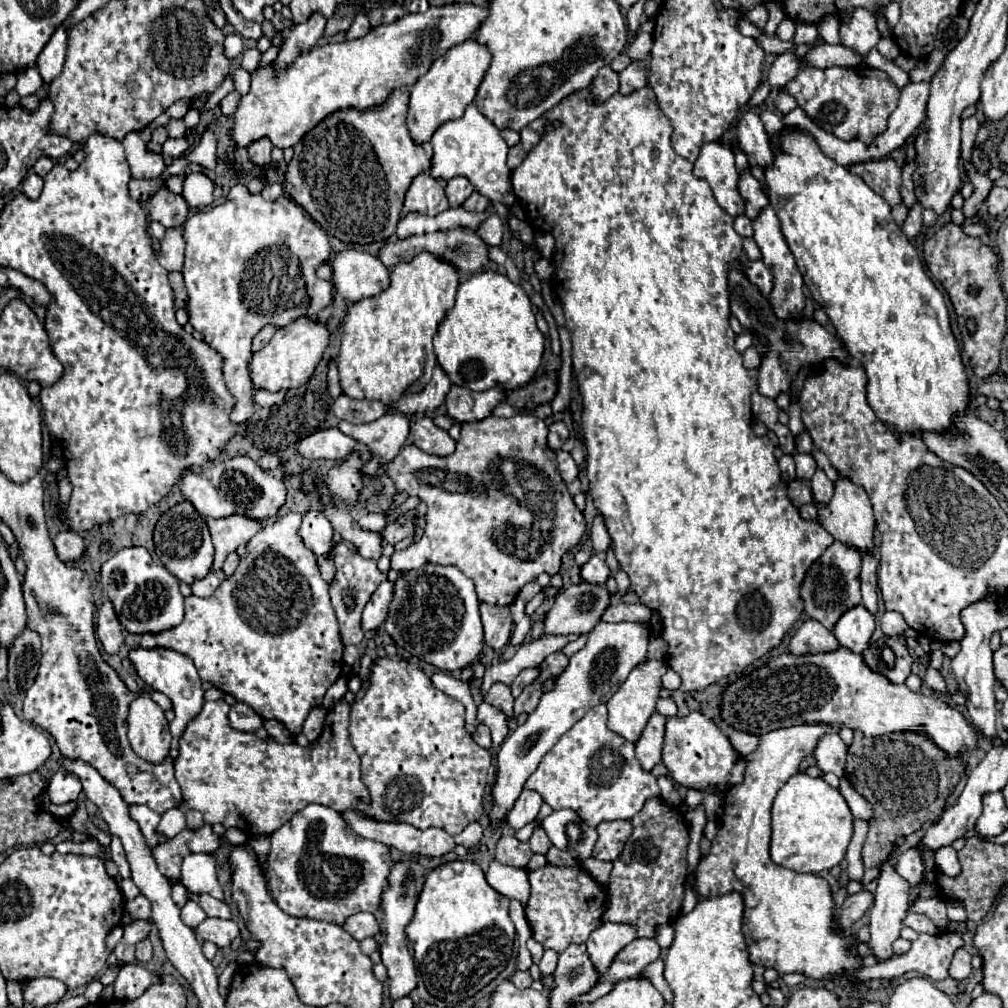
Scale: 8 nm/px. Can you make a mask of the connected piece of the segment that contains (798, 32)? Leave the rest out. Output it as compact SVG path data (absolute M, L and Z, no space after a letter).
M797 23L793 43L813 43L817 39L817 25L815 23Z

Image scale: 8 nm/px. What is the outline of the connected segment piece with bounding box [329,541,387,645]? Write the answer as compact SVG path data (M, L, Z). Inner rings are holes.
M341 541L333 547L331 551L333 555L333 561L335 561L335 567L337 567L337 575L335 579L331 581L331 603L333 603L333 609L335 609L335 615L337 615L337 621L339 621L339 629L341 629L341 641L343 645L357 645L363 641L365 633L363 633L363 627L361 627L361 613L363 613L363 607L367 605L367 601L371 599L373 591L379 587L379 583L387 580L387 575L377 569L377 561L373 559L363 559L359 553L355 553L355 549Z

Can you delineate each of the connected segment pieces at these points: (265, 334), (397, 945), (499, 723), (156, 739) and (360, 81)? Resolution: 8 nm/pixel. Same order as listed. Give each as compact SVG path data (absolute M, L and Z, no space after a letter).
M267 325L267 327L263 327L257 335L255 335L255 339L253 339L253 353L255 351L259 351L259 349L263 349L267 343L269 343L269 339L273 337L273 333L275 333L277 329L273 327L273 325Z
M407 859L407 861L395 861L389 869L387 877L387 889L381 893L381 905L375 913L379 927L381 927L381 941L379 941L379 953L381 961L389 971L389 991L391 999L409 995L415 985L417 985L417 971L413 957L409 955L407 949L407 937L405 937L405 927L413 919L415 913L415 903L419 899L419 893L425 883L425 867L419 859Z
M481 703L479 705L479 709L477 709L477 719L479 719L479 723L485 723L489 729L491 729L491 737L493 737L493 741L491 741L491 753L495 753L497 751L497 747L503 743L503 739L507 737L507 719L505 719L505 715L499 711L499 709L495 709L495 707L491 707L489 703Z
M143 689L145 693L139 695L129 709L129 743L131 749L135 751L135 755L139 755L141 759L149 761L149 763L163 763L165 757L169 755L169 743L171 743L171 733L169 733L169 723L163 715L163 709L159 705L155 705L151 701L151 697L147 695L147 689Z
M441 5L425 13L405 13L405 17L371 29L365 37L327 43L301 53L285 71L275 73L273 65L251 73L251 91L243 95L233 117L233 139L237 147L247 147L259 137L269 137L275 147L293 147L317 123L335 111L369 109L389 99L393 89L413 87L431 63L451 47L473 37L485 21L487 5Z

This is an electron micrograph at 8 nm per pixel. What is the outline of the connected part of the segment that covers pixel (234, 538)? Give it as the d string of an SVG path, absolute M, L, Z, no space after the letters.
M225 517L225 519L205 519L207 527L211 529L213 545L215 545L215 561L213 571L223 567L223 561L229 553L233 553L241 543L247 543L259 529L261 523L251 521L247 517Z

